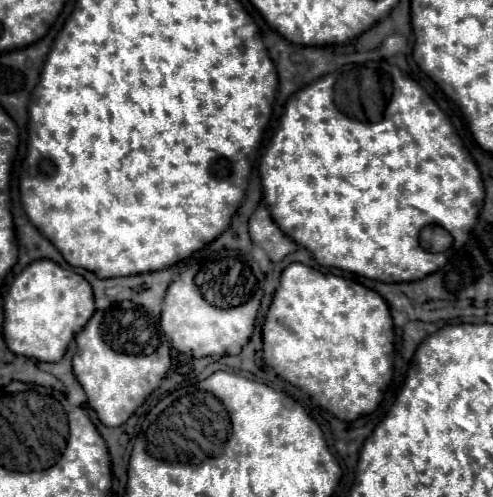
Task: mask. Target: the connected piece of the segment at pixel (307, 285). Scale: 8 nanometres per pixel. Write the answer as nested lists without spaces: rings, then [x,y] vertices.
[[[292,263],[292,265],[288,265],[286,269],[284,269],[284,273],[282,273],[282,279],[280,279],[280,287],[276,289],[276,293],[274,293],[274,299],[272,299],[272,305],[270,305],[270,309],[268,309],[268,313],[266,313],[266,321],[264,321],[264,327],[262,327],[262,339],[264,339],[264,363],[268,365],[268,367],[272,367],[282,379],[286,379],[288,383],[292,383],[294,387],[300,387],[304,393],[308,393],[310,397],[316,397],[318,395],[318,401],[320,401],[320,407],[322,409],[326,409],[326,411],[330,411],[332,415],[336,415],[338,419],[342,419],[342,421],[354,421],[354,419],[358,419],[358,417],[362,417],[362,415],[368,415],[368,413],[372,413],[374,409],[377,409],[379,406],[383,391],[386,388],[389,388],[389,386],[392,385],[393,380],[393,372],[394,372],[394,356],[397,349],[399,351],[402,351],[402,345],[403,345],[403,334],[402,334],[402,340],[396,340],[400,338],[395,337],[395,327],[392,329],[392,321],[393,321],[393,327],[394,327],[394,320],[393,317],[391,317],[390,309],[388,309],[388,303],[382,299],[382,295],[380,293],[376,293],[376,291],[372,291],[372,289],[368,289],[368,287],[364,287],[364,285],[360,285],[360,283],[356,283],[356,281],[350,281],[350,279],[344,279],[344,277],[336,277],[336,275],[324,275],[324,273],[320,273],[320,271],[316,271],[316,269],[312,269],[312,267],[308,267],[308,265],[302,265],[302,263]]]

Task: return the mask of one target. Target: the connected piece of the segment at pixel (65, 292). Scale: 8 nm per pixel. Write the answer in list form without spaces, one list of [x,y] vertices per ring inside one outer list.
[[[50,259],[32,261],[10,285],[4,301],[4,339],[10,351],[38,361],[60,361],[68,343],[94,313],[90,283]]]

